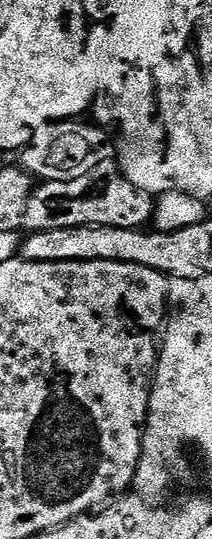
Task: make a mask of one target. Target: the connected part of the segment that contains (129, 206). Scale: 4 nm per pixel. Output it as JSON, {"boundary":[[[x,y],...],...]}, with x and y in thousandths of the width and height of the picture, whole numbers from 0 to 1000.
{"boundary":[[[481,304],[354,334],[198,336],[137,367],[113,401],[127,419],[137,412],[132,425],[170,430],[358,419],[519,419],[623,427],[698,421],[722,406],[726,362],[627,354],[627,347],[604,345],[585,330],[571,330],[566,306],[533,306]]]}

